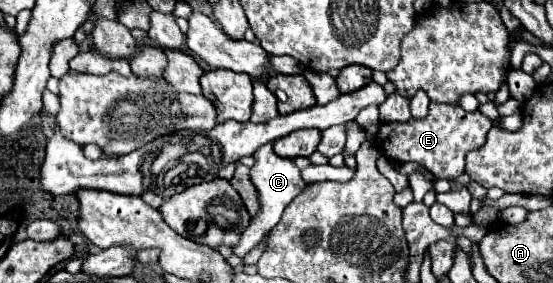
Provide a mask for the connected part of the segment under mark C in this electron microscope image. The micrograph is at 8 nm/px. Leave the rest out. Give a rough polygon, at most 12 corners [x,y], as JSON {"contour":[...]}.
{"contour":[[272,144],[250,170],[260,212],[242,232],[240,258],[280,222],[306,182]]}

